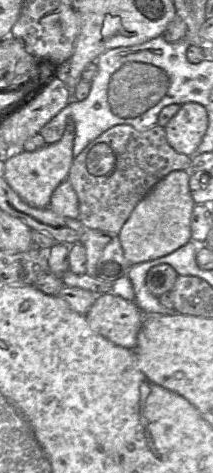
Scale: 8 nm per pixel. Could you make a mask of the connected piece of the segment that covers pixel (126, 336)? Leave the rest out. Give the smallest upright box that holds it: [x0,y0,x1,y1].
[85,292,144,348]

